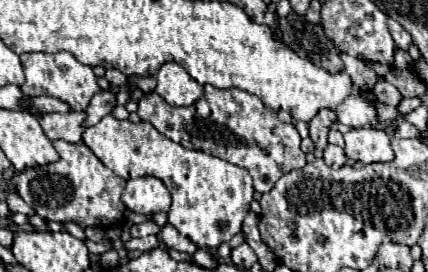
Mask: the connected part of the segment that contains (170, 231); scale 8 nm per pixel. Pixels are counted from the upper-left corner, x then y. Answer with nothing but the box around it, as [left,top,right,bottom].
[160,224,196,254]

